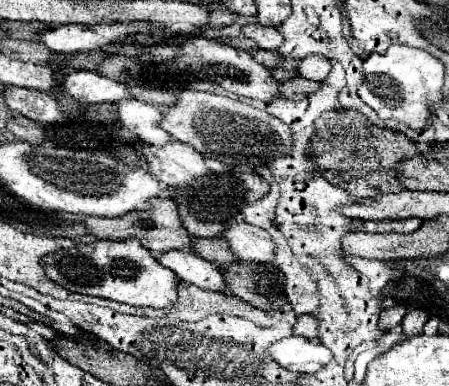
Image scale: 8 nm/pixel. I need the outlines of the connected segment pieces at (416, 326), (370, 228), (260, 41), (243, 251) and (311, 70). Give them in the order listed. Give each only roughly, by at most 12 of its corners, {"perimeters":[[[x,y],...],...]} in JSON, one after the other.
{"perimeters":[[[410,310],[402,320],[402,336],[422,334],[424,310]],[[420,218],[362,222],[364,232],[408,232],[420,228]],[[244,24],[242,34],[258,48],[276,50],[284,40],[276,28]],[[230,220],[222,230],[242,260],[268,264],[274,242],[258,226]],[[312,54],[300,60],[298,74],[320,82],[328,76],[330,60]]]}

